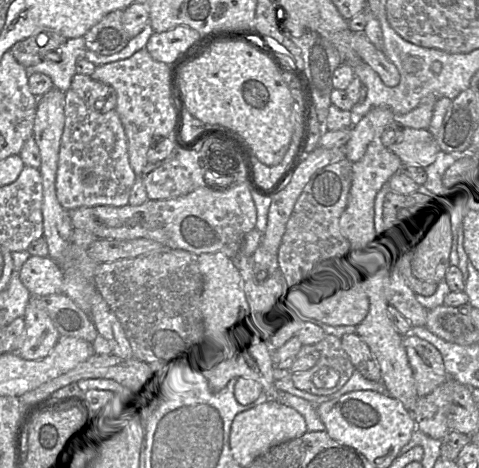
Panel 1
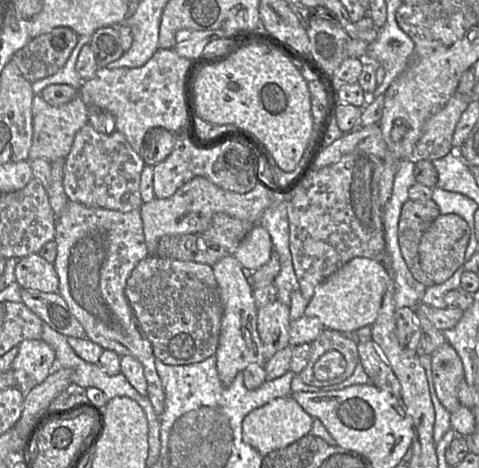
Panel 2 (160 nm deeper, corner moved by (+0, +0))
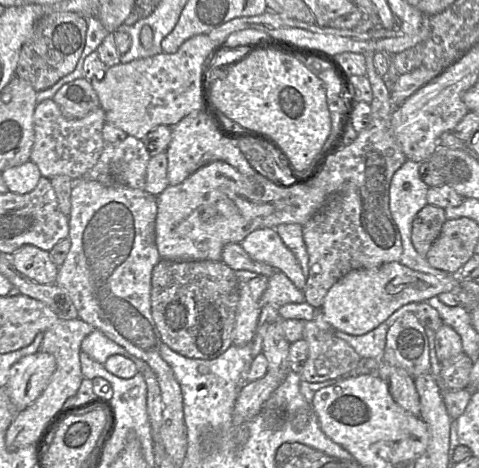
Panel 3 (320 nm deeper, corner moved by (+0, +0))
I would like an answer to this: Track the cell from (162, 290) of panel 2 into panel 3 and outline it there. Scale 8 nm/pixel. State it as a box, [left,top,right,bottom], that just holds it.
[151,259,240,360]

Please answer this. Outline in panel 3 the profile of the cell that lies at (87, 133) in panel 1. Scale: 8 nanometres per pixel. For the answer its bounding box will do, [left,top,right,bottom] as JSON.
[86,135,151,189]

